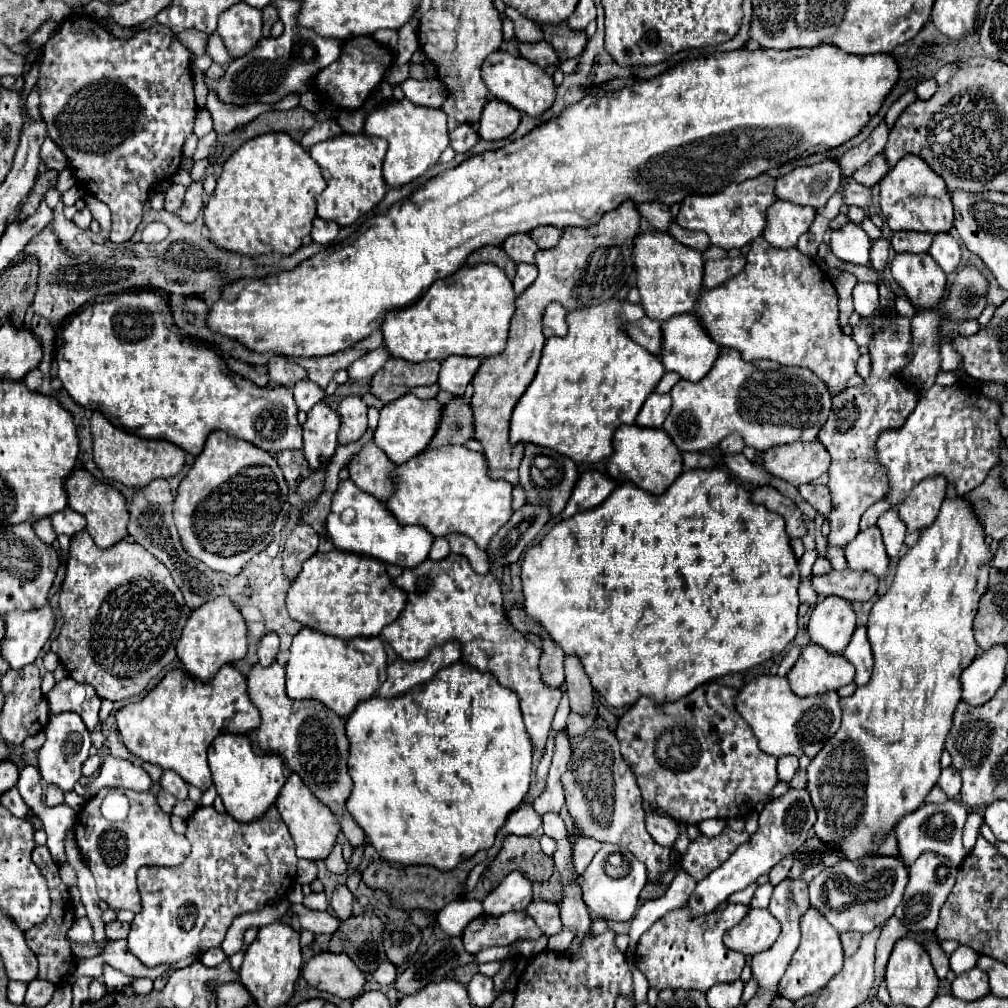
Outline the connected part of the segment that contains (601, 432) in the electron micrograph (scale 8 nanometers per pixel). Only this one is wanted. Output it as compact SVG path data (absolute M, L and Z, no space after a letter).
M610 298L608 302L584 310L570 312L566 316L568 334L564 338L548 338L542 350L538 372L530 382L528 390L518 400L512 424L510 424L510 444L536 444L550 448L558 454L568 456L576 464L596 464L612 454L612 434L622 424L634 424L644 400L654 392L656 384L664 374L660 358L644 350L640 344L628 338L622 330L624 322L636 322L644 316L640 304L620 302Z

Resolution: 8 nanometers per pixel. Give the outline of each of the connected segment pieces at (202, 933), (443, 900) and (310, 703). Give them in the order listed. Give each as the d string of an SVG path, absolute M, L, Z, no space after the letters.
M214 806L196 808L186 822L186 838L192 844L192 852L186 856L186 860L172 868L144 866L138 870L142 910L132 920L128 948L148 968L162 962L176 962L190 954L200 956L206 950L220 946L234 918L246 912L260 910L268 902L282 898L290 890L290 870L292 884L296 880L298 858L294 854L294 840L274 806L272 810L268 810L268 816L252 824L238 824L230 814L218 814Z
M486 852L474 854L470 860L462 862L454 872L440 872L432 866L392 866L390 862L372 862L364 872L362 880L368 888L386 890L396 904L402 904L406 908L424 908L430 912L438 912L444 908L444 904L458 900L464 894L464 882L468 872L474 868L474 864L480 864L486 858Z
M274 662L272 666L254 666L248 676L248 694L252 704L260 710L262 724L254 734L254 744L260 752L278 754L286 766L296 772L312 794L326 804L342 826L342 834L356 848L366 842L366 834L346 810L346 800L352 794L352 778L348 774L348 750L350 742L346 736L346 720L324 708L318 700L288 700L284 688L284 668Z

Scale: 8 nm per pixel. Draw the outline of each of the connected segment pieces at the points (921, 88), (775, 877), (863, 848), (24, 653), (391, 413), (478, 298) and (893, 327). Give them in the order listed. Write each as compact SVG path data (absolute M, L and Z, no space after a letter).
M933 78L918 83L918 85L915 88L917 99L921 100L927 100L931 98L935 94L936 90L937 83Z
M792 856L782 858L782 860L780 860L772 870L770 870L770 884L772 884L772 886L780 884L780 882L788 876L790 868L792 868Z
M956 496L956 498L946 498L942 502L940 514L938 518L932 522L932 526L920 530L920 538L916 540L916 544L912 548L908 548L908 552L900 558L896 574L894 574L894 582L888 588L888 592L884 596L880 596L876 600L876 604L872 606L870 618L868 618L868 638L874 650L874 672L868 684L858 686L856 692L848 698L840 698L840 706L842 706L842 726L840 730L826 742L826 746L820 750L820 754L816 754L816 758L812 760L812 764L808 766L808 792L812 794L812 802L816 806L818 812L818 820L814 824L816 836L824 838L826 844L832 846L840 846L846 852L846 860L856 860L862 856L870 856L874 854L874 850L880 844L880 836L884 836L896 822L900 822L908 812L916 810L920 804L924 804L926 794L930 792L930 788L936 784L938 776L940 776L940 754L944 750L944 740L946 734L952 726L952 714L960 702L960 674L962 670L976 658L978 654L978 644L974 640L974 616L978 612L980 606L980 598L986 594L988 590L988 570L990 570L990 550L986 546L986 534L982 530L980 520L976 518L972 504L968 502L966 496Z
M59 550L59 553L60 565L54 584L50 589L46 606L42 606L42 608L38 608L38 610L28 610L28 612L10 612L10 614L6 614L6 638L4 638L4 642L2 642L2 654L4 654L4 660L6 660L12 668L24 668L24 666L32 664L32 662L38 658L42 646L48 642L48 638L50 638L50 634L52 634L52 630L54 630L56 616L54 616L54 612L52 612L52 608L50 607L50 599L59 590L64 580L67 564L67 560L61 550Z
M406 394L404 398L398 398L396 402L386 404L380 410L380 422L378 422L378 430L374 434L376 446L380 446L386 452L386 456L398 466L408 462L410 458L422 454L438 430L438 424L442 418L442 408L444 408L444 404L440 404L438 400L420 400L414 394Z
M478 264L478 266L462 266L456 274L434 282L416 302L406 308L390 310L382 322L384 346L394 358L402 358L410 364L418 364L424 360L444 360L452 354L458 356L492 356L500 354L506 348L506 338L510 330L510 320L514 316L514 300L516 294L512 290L512 282L506 278L504 270L492 264Z
M896 316L894 322L882 324L868 344L872 372L862 386L844 388L834 394L832 412L822 426L818 440L828 450L832 462L828 468L828 488L832 494L832 510L826 520L830 522L828 544L846 546L858 534L860 516L868 506L888 494L888 474L876 456L876 440L884 430L900 430L918 402L916 388L900 380L904 366L912 360L912 328L906 316Z

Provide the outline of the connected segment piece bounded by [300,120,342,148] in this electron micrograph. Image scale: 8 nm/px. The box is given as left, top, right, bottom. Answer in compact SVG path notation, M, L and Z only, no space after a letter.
M328 120L328 122L324 122L324 124L312 126L312 128L302 136L300 144L302 144L304 148L310 148L310 146L314 146L316 142L334 138L334 136L338 136L338 134L342 134L342 128L340 128L334 120Z

